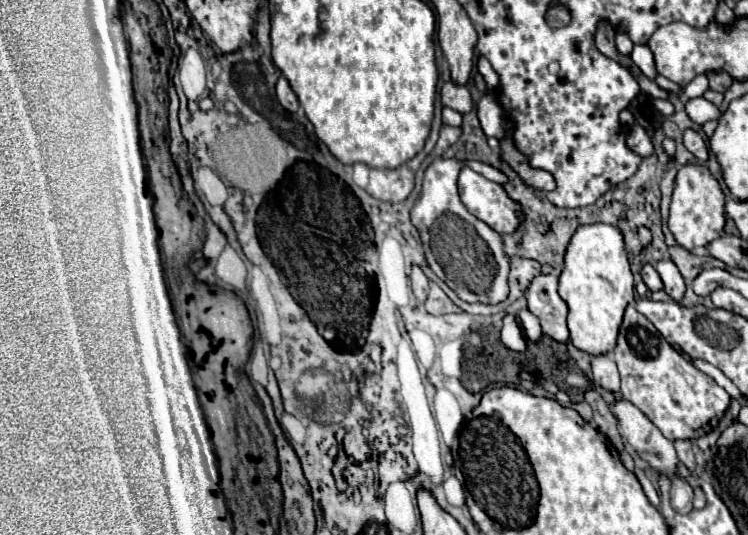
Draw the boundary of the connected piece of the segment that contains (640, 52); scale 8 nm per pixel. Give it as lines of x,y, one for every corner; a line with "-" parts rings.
634,46
630,58
632,58
632,62
642,70
642,74
646,74
648,78
654,80
654,76
656,76
654,56
652,56
652,52
650,52
648,46

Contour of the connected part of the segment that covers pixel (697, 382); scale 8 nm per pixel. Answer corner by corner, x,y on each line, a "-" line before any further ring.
634,302
626,308
620,326
614,362
622,378
622,396
642,410
668,440
694,440
708,434
708,430
712,432
730,404
730,394
678,354
648,318
636,310

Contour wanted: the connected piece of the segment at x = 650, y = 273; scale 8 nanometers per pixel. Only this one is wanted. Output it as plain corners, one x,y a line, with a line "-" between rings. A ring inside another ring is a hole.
652,264
642,266
642,280
644,280
644,284
650,288
650,292
662,290
662,280
660,280
660,276
658,276
658,272
654,270

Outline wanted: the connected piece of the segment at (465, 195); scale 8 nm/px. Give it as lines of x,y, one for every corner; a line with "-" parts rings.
470,166
460,170
458,188
464,206
492,230
500,234
514,234
516,226
524,222
520,206
508,198
508,192
500,184
490,182
482,174
474,172

